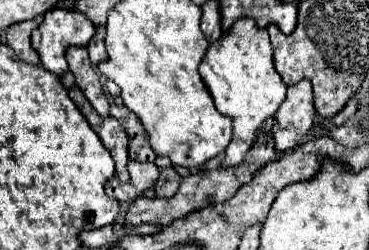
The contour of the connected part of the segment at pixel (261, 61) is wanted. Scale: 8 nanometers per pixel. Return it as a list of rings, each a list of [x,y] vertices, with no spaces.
[[[240,18],[234,26],[224,32],[216,42],[210,44],[198,74],[204,80],[210,96],[214,98],[216,108],[222,114],[234,120],[234,138],[226,148],[224,168],[232,168],[244,160],[244,154],[250,150],[256,130],[264,124],[268,116],[274,116],[280,108],[280,102],[286,98],[286,84],[272,62],[272,44],[266,28],[258,28],[256,20]]]

